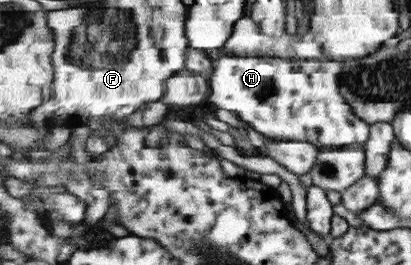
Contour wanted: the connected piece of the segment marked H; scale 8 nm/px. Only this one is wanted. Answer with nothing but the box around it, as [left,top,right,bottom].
[208,51,371,149]

